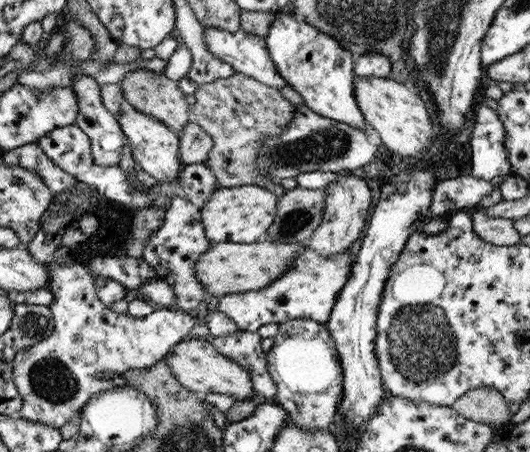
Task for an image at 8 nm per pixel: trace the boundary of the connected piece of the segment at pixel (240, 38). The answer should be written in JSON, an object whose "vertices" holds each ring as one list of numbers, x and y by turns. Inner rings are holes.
{"vertices":[[203,26,203,43,205,43,205,49,213,57,219,59,219,62,223,61,224,64,231,66,234,72,240,72,245,76,249,76,249,78,265,84,265,86,280,89,286,85,285,79,282,79,275,72,273,61,269,58,269,53,267,53,267,47,265,47,263,38,247,34,247,32,241,30,225,32,225,30,217,30,211,28,211,26,209,28]]}

